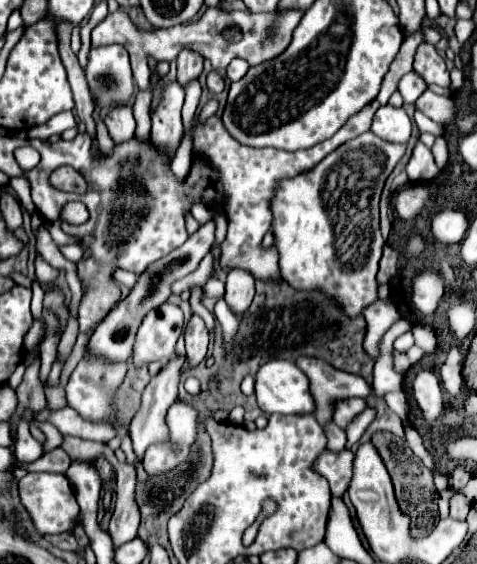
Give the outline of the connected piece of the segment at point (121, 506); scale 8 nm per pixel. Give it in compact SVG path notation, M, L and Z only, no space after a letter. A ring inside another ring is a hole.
M116 465L118 485L116 485L116 509L108 525L108 533L114 545L132 541L140 525L140 511L136 505L136 465Z

